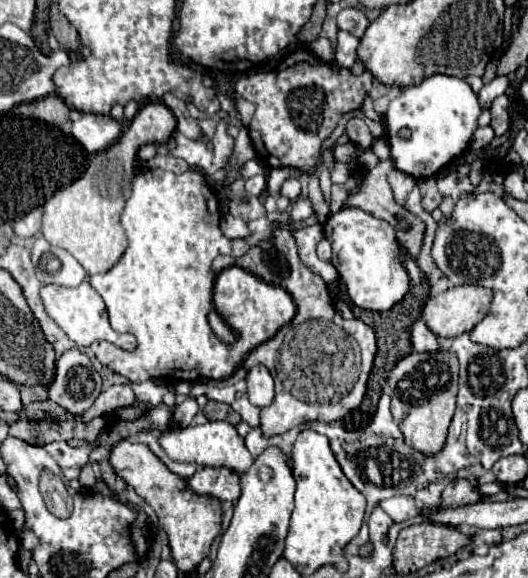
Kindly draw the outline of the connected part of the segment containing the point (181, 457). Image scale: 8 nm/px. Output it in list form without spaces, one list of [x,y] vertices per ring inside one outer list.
[[[206,422],[202,426],[188,426],[188,428],[174,428],[162,436],[160,446],[172,460],[178,462],[198,462],[204,466],[224,466],[234,470],[236,474],[246,474],[254,464],[244,440],[238,436],[236,428],[228,422]]]

